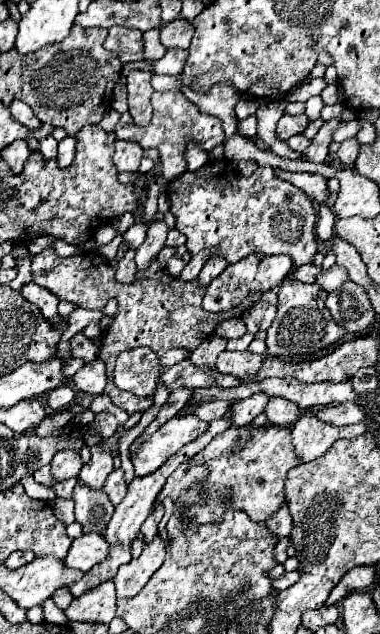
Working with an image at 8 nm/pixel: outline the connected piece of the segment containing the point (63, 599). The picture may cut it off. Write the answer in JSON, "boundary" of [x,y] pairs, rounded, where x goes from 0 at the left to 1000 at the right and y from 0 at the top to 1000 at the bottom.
{"boundary":[[[161,927],[161,931],[150,931],[150,934],[139,937],[139,950],[145,950],[161,962],[176,962],[176,956],[187,953],[187,946],[192,946],[192,940],[187,940],[182,927]]]}

